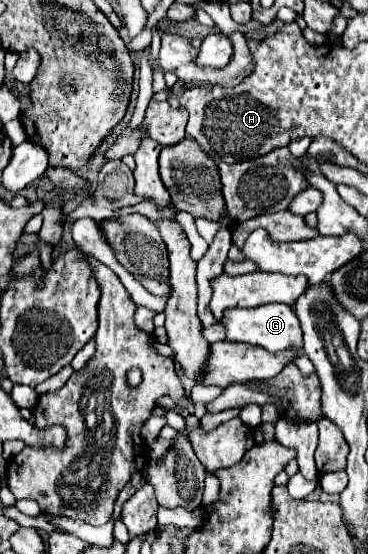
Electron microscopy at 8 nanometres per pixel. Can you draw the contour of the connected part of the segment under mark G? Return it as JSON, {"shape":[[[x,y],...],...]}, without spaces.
{"shape":[[[265,304],[265,306],[251,308],[251,310],[243,310],[243,308],[227,310],[225,318],[221,322],[227,330],[227,340],[231,340],[231,342],[255,344],[269,352],[281,352],[287,348],[303,350],[303,332],[301,332],[297,314],[287,304]]]}

